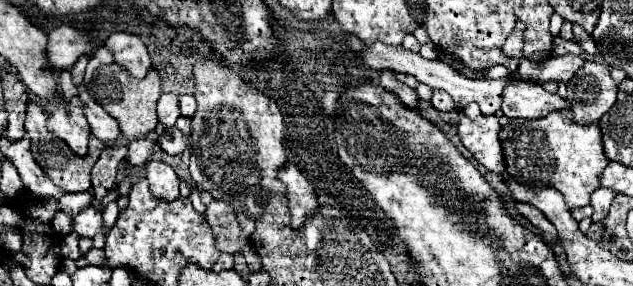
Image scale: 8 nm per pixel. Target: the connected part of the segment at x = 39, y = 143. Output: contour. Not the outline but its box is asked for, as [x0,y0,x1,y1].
[25,102,105,192]

